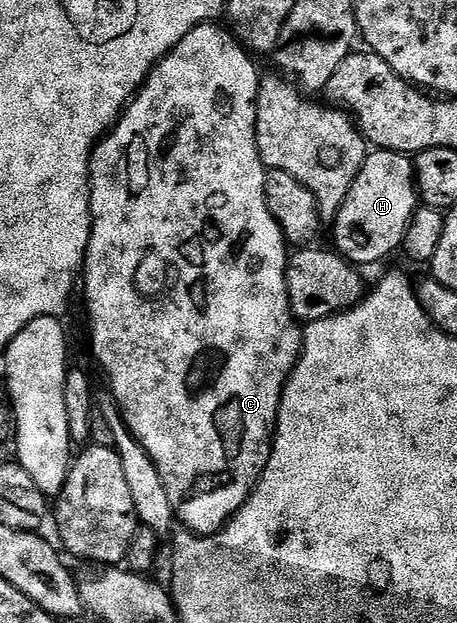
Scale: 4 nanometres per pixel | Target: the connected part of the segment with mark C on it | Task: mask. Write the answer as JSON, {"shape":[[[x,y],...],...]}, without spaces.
{"shape":[[[208,23],[197,26],[193,31],[189,31],[189,35],[185,35],[185,39],[181,39],[181,43],[177,43],[177,47],[173,47],[171,53],[168,53],[167,56],[156,63],[155,69],[148,75],[142,89],[135,94],[132,101],[123,110],[123,114],[119,116],[119,120],[115,122],[114,129],[91,152],[91,234],[89,235],[87,259],[81,270],[81,289],[87,292],[87,317],[91,320],[91,349],[95,352],[95,357],[99,360],[99,365],[103,368],[108,383],[111,384],[109,392],[114,397],[115,402],[119,404],[119,410],[123,412],[123,421],[129,427],[132,435],[141,443],[141,447],[145,447],[145,451],[149,451],[149,459],[153,459],[158,473],[161,474],[161,483],[165,483],[165,491],[169,491],[169,503],[173,503],[176,522],[182,528],[190,529],[196,535],[219,532],[247,501],[247,496],[255,490],[255,484],[259,481],[259,477],[269,463],[271,442],[275,435],[275,424],[279,418],[279,404],[281,403],[283,388],[287,385],[287,381],[295,370],[295,365],[303,351],[303,329],[293,315],[289,303],[289,291],[287,290],[289,246],[283,237],[277,219],[273,219],[265,199],[265,179],[267,178],[268,168],[259,157],[259,148],[255,138],[255,124],[257,123],[257,107],[255,104],[259,94],[261,72],[259,73],[254,60],[256,61],[256,58],[244,49],[222,24]]]}

